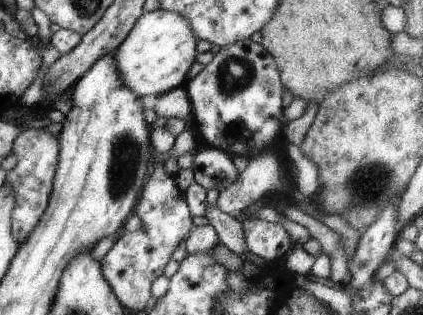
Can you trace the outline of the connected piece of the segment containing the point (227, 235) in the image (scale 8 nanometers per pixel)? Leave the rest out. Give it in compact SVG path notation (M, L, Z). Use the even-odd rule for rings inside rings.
M206 206L204 218L216 231L218 244L223 244L230 252L243 258L248 253L241 232L241 224L233 218L233 215L218 210L216 206Z

